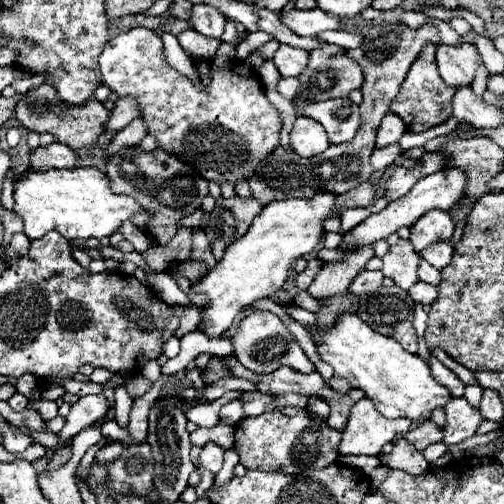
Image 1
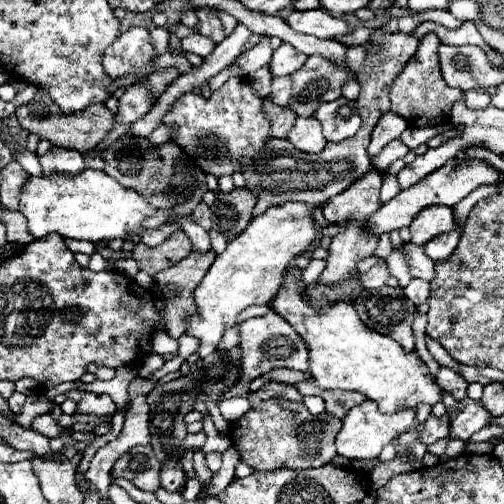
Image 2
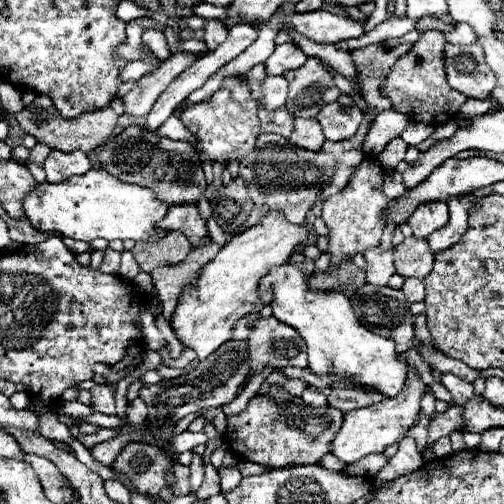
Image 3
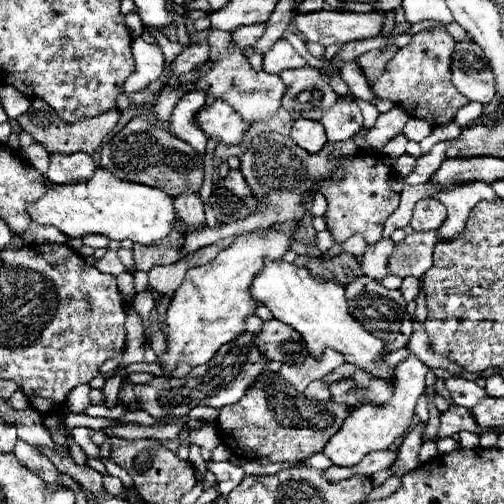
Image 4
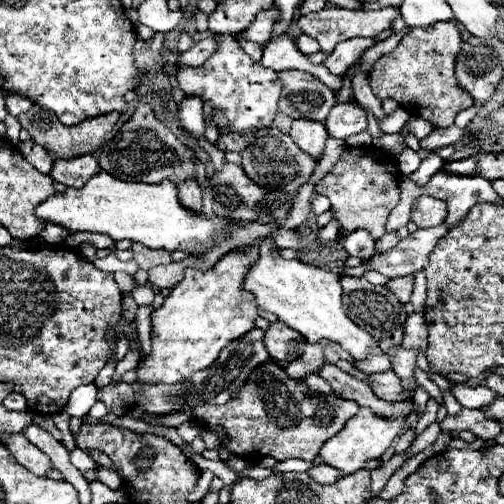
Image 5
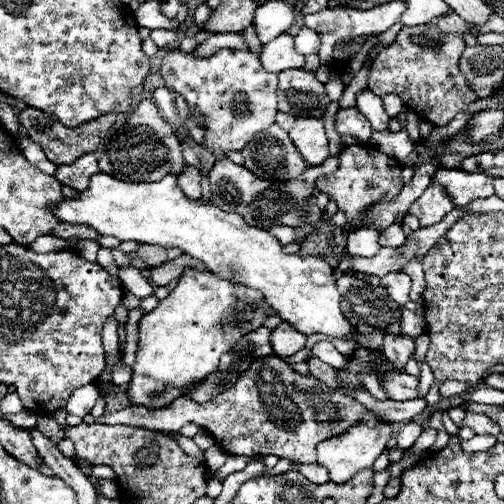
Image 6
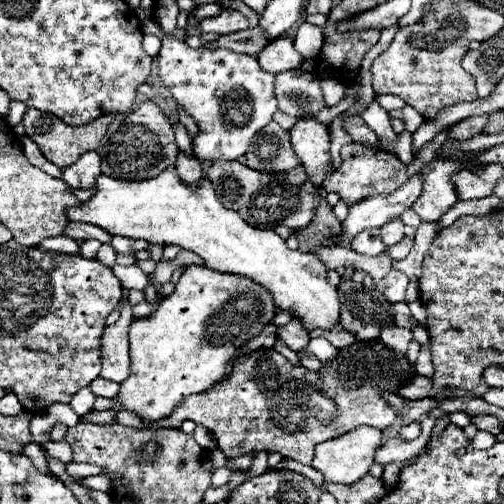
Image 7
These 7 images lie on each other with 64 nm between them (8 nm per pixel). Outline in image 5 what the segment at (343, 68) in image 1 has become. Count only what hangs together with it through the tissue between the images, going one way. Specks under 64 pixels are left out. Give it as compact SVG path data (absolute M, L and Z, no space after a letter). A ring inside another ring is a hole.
M282 70L278 72L278 78L282 82L278 110L290 118L324 120L336 104L334 92L308 72Z

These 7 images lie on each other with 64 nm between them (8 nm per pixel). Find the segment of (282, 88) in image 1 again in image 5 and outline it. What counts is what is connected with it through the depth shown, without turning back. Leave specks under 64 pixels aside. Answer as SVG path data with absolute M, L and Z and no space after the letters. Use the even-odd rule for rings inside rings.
M220 36L220 48L210 60L206 60L202 66L176 66L174 76L186 96L198 96L204 104L210 104L212 110L222 110L226 114L228 128L220 136L246 136L256 128L266 128L276 118L282 90L276 72L254 62L240 48L234 36Z

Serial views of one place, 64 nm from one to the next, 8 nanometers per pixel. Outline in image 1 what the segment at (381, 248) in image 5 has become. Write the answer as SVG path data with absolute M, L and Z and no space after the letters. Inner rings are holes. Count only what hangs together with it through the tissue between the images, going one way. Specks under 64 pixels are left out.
M362 270L362 274L356 276L350 290L354 294L372 294L382 286L382 280L384 280L384 274L380 270Z

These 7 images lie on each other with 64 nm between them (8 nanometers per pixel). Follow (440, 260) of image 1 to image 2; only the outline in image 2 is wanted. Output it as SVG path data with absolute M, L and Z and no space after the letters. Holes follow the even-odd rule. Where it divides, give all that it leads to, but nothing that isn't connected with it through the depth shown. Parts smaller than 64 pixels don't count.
M456 222L456 226L454 226L452 232L446 232L446 234L442 234L442 236L434 236L432 240L428 240L426 254L428 254L434 262L446 260L446 258L452 254L452 250L456 248L460 236L462 236L462 226Z

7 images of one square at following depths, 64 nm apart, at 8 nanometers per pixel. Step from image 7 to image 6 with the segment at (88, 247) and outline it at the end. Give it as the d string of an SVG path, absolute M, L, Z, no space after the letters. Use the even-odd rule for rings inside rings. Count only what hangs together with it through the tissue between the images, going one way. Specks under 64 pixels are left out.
M79 240L75 246L76 251L90 262L97 261L97 253L100 245L96 240Z

